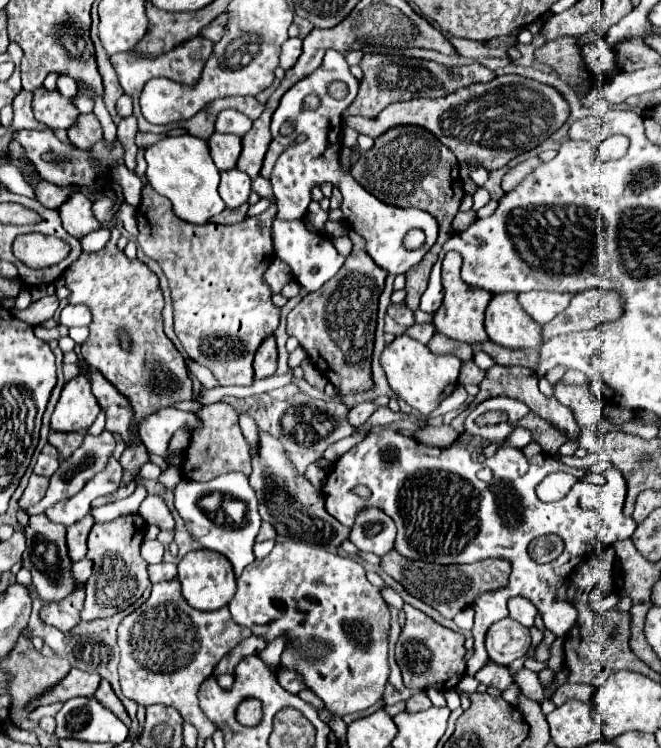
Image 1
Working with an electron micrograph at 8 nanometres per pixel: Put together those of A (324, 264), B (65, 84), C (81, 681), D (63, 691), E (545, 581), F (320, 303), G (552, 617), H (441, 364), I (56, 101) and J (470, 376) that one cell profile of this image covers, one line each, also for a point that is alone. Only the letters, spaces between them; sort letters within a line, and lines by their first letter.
A
B
C D
E G
F
H
I
J

